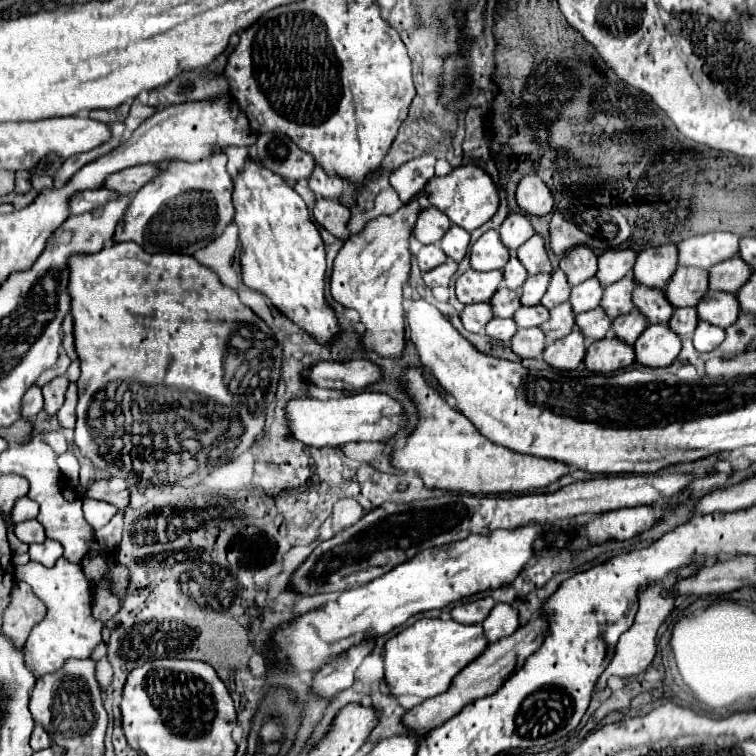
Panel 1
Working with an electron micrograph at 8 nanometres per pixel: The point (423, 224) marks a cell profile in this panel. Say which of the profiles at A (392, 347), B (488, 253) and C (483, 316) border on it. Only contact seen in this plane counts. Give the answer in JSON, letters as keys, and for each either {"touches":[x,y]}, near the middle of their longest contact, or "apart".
{"A":{"touches":[417,219]},"B":"apart","C":"apart"}

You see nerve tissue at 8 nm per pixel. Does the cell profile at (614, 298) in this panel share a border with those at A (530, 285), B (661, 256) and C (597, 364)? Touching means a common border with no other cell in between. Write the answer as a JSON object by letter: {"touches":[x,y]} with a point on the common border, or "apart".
{"A":"apart","B":{"touches":[634,278]},"C":"apart"}

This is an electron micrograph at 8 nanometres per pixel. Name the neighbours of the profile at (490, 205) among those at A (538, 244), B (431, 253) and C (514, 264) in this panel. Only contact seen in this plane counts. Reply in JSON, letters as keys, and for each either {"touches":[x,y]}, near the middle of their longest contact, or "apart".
{"A":"apart","B":"apart","C":"apart"}

